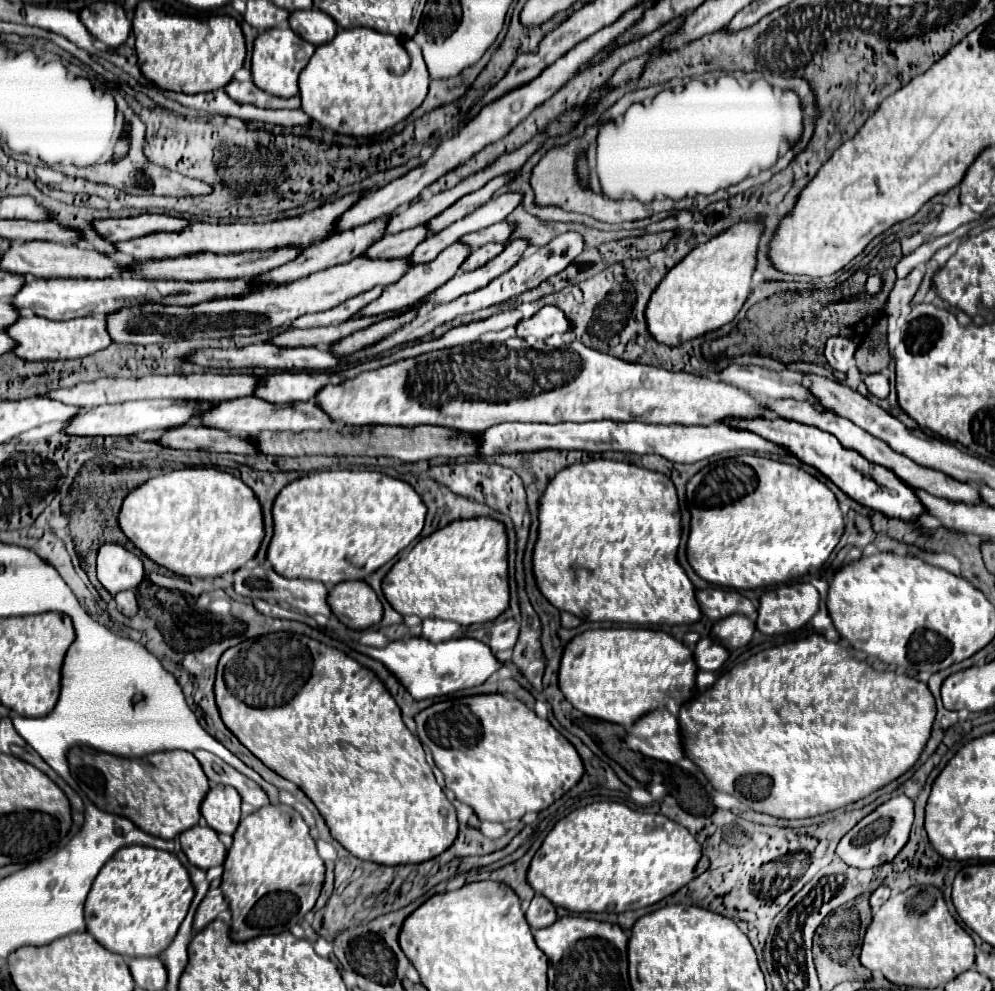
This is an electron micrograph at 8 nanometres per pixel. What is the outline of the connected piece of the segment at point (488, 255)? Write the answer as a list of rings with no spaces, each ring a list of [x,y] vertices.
[[[485,244],[477,250],[473,250],[465,262],[461,264],[461,270],[463,272],[469,272],[469,270],[475,270],[475,268],[481,268],[481,264],[487,264],[491,258],[495,258],[505,246],[503,244]]]

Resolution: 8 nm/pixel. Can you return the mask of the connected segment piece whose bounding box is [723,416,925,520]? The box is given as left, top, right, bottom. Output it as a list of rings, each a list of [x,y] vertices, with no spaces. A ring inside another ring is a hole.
[[[761,416],[761,420],[723,420],[723,422],[729,424],[731,428],[745,428],[749,432],[757,432],[757,436],[789,450],[793,456],[797,456],[805,464],[815,466],[833,484],[837,484],[847,496],[851,496],[855,502],[859,502],[867,508],[879,510],[885,516],[901,518],[901,520],[917,520],[925,512],[925,508],[917,500],[915,492],[905,482],[901,482],[891,470],[861,458],[859,452],[855,452],[855,450],[843,448],[833,434],[821,432],[819,428],[813,428],[813,426],[797,424],[793,420],[769,418],[769,416]]]

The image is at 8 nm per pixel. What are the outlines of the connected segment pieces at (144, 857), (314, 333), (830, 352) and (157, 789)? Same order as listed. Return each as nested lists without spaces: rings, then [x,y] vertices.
[[[123,846],[99,870],[85,900],[89,934],[121,956],[159,956],[181,926],[193,900],[193,884],[175,854],[149,846]]]
[[[397,312],[393,314],[385,314],[385,316],[373,316],[373,318],[357,318],[357,320],[347,320],[339,326],[325,326],[325,328],[309,328],[309,330],[295,330],[295,328],[289,328],[273,338],[269,338],[267,342],[271,344],[279,344],[281,346],[313,346],[313,348],[329,348],[333,342],[349,336],[351,332],[357,332],[361,328],[367,328],[369,324],[377,322],[377,320],[383,320],[383,318],[389,318],[389,316],[395,316]]]
[[[843,336],[829,338],[827,348],[825,348],[825,358],[827,358],[829,366],[839,372],[847,372],[857,346],[859,346],[857,338],[843,338]]]
[[[77,746],[67,752],[67,762],[73,780],[97,808],[133,820],[151,836],[173,840],[201,820],[199,806],[209,792],[209,780],[189,752],[173,750],[143,758],[121,758]]]

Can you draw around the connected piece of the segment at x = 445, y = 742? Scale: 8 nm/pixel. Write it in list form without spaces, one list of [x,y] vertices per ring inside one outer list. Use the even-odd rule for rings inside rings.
[[[475,694],[437,702],[421,710],[415,716],[415,724],[419,740],[431,750],[437,768],[445,776],[445,786],[459,802],[471,806],[479,820],[507,822],[521,820],[527,812],[541,812],[583,776],[583,762],[569,740],[523,702],[503,694]]]

